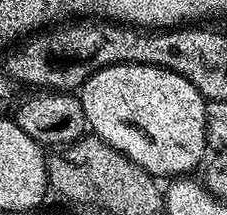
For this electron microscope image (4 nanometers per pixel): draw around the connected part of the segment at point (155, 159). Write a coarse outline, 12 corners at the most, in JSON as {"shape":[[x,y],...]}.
{"shape":[[160,66],[77,97],[90,133],[156,179],[200,169],[207,102]]}

